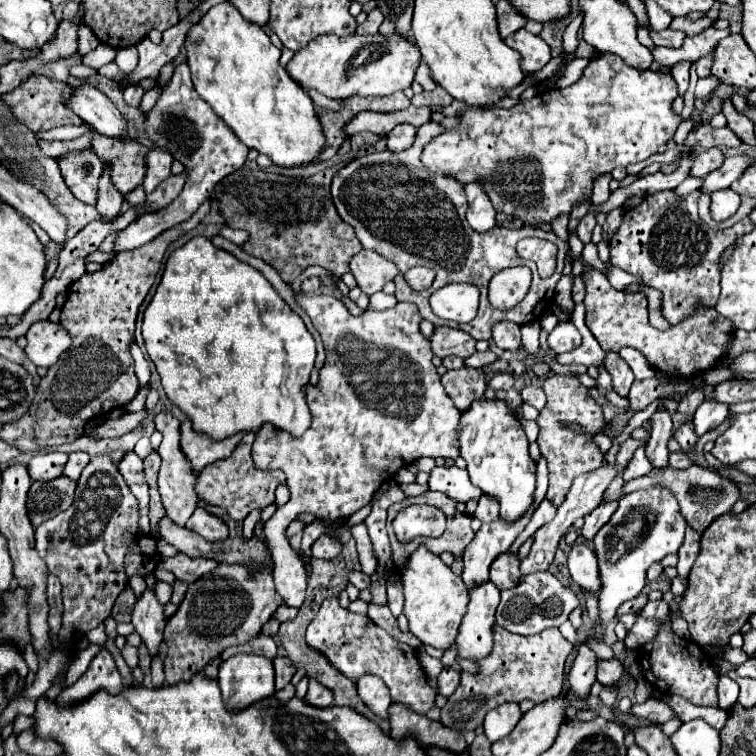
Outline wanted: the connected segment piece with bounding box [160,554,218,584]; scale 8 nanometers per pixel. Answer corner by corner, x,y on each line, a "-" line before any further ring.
178,554
174,558
162,558
160,566
168,572
172,572
182,582
196,582
200,576
216,568
218,564
212,564
212,560
188,560
184,554

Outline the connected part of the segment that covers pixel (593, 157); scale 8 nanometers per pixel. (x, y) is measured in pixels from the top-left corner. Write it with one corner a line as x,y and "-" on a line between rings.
596,54
594,58
590,58
590,64
586,66
582,78
572,84
570,88
564,88
564,90
546,90
542,94
536,94
534,98
530,100
522,100
518,106
510,108
510,110
480,110
480,108
468,108
464,112
458,114
460,122
458,126
454,126
452,130
446,130
442,132
440,136
432,138
424,150
422,150
422,164
434,172
434,174
440,174
440,176
450,176
454,180
458,180
462,186
470,184
470,182
476,182
476,180
482,180
482,190
486,192
486,196
490,198
492,206
496,208
496,212
504,212
508,216
514,216
518,220
522,220
524,224
542,224
542,222
552,222
554,218
558,218
560,214
570,214
572,208
580,202
586,202
592,198
592,184
594,180
600,176
600,174
606,174
606,172
612,172
616,166
628,166
628,164
636,164
636,162
642,162
646,158
650,158
652,154
658,152
658,146
666,144
678,124
682,122
680,116
672,110
672,102
674,102
674,80
670,78
670,74
664,74
664,72
652,72
652,70
636,70
636,68
628,68
628,64
624,64
616,54

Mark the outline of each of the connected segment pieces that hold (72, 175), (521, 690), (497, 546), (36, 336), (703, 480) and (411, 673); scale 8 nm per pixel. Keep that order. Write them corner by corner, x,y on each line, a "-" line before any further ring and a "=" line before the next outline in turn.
84,150
78,154
72,152
64,158
60,158
58,166
60,166
64,182
72,190
72,194
78,200
94,206
96,196
98,196
98,180
104,170
104,164
100,164
100,158
92,156
90,150
=
496,624
492,654
478,662
480,674
474,676
462,672
460,686
440,710
442,726
458,732
476,730
482,726
486,712
504,702
522,702
524,698
530,698
536,704
542,704
554,696
560,696
564,690
566,660
572,650
574,646
560,634
558,628
546,628
534,636
518,636
=
524,516
522,524
504,524
504,520
482,524
476,532
476,538
472,544
468,544
464,552
464,572
462,580
468,590
474,586
480,586
488,582
488,568
496,560
496,556
508,552
512,542
518,538
518,534
526,528
530,522
530,516
=
40,320
30,326
26,332
26,356
36,364
50,368
64,350
68,350
68,344
72,342
68,332
60,328
60,324
52,324
48,320
=
692,464
690,468
684,468
684,470
674,470
674,468
666,468
666,470
660,470
660,472
652,470
648,476
636,478
630,484
626,484
624,492
630,494
632,490
648,488
652,484
660,484
660,486
666,486
666,488
672,490
672,494
676,496
676,500
680,504
682,516
686,518
686,522
698,534
702,534
718,516
726,514
732,508
732,504
738,500
738,496
740,496
740,490
738,490
738,486
732,480
722,478
720,474
716,474
712,470
706,470
706,468
700,468
696,464
=
328,598
316,618
306,630
306,644
310,650
320,652
338,672
352,682
358,682
364,674
376,674
390,690
392,702
408,706
416,714
426,714
434,706
436,690
426,684
426,674
416,658
416,650
394,640
386,630
376,626
368,616
352,614
340,608
338,600

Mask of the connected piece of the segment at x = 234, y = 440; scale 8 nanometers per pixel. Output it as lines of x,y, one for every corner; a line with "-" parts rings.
184,420
180,424
180,448
182,448
184,456
188,458
194,474
200,474
208,464
212,464
216,460
228,458
234,452
234,448
238,446
242,436
244,434
230,436
228,440
222,440
222,442
214,442
204,434
194,432
190,420

